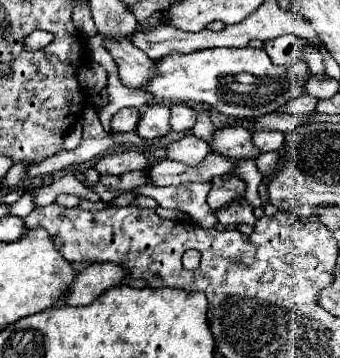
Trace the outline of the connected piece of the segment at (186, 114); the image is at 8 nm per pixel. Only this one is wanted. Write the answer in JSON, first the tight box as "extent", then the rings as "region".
{"extent":[171,104,197,130],"region":[[[173,104],[171,106],[171,128],[173,130],[185,130],[195,126],[197,112],[189,104]]]}

